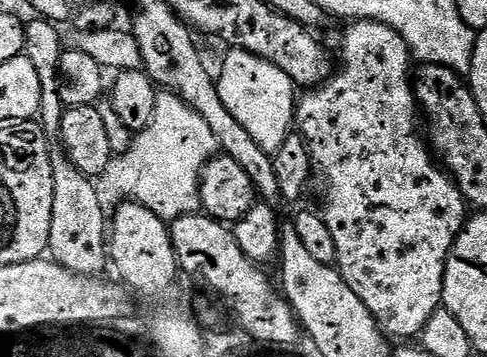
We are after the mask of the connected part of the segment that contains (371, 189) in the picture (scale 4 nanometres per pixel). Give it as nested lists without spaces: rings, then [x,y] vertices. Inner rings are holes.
[[[360,19],[352,22],[347,31],[347,44],[343,47],[343,71],[336,70],[326,83],[320,87],[308,90],[307,95],[298,100],[294,118],[297,120],[298,134],[307,142],[311,154],[311,166],[316,176],[323,175],[323,203],[321,214],[325,225],[329,225],[329,233],[333,233],[335,246],[335,263],[343,280],[365,301],[365,309],[373,313],[380,327],[388,336],[396,335],[399,341],[411,341],[414,337],[422,336],[425,321],[433,317],[435,311],[440,310],[443,301],[443,278],[447,268],[447,258],[451,247],[458,237],[463,224],[469,218],[469,204],[459,191],[459,186],[446,170],[437,162],[434,154],[429,150],[428,144],[419,135],[415,135],[415,111],[417,115],[417,100],[413,86],[413,56],[407,47],[407,42],[389,25],[378,23],[372,19]]]

